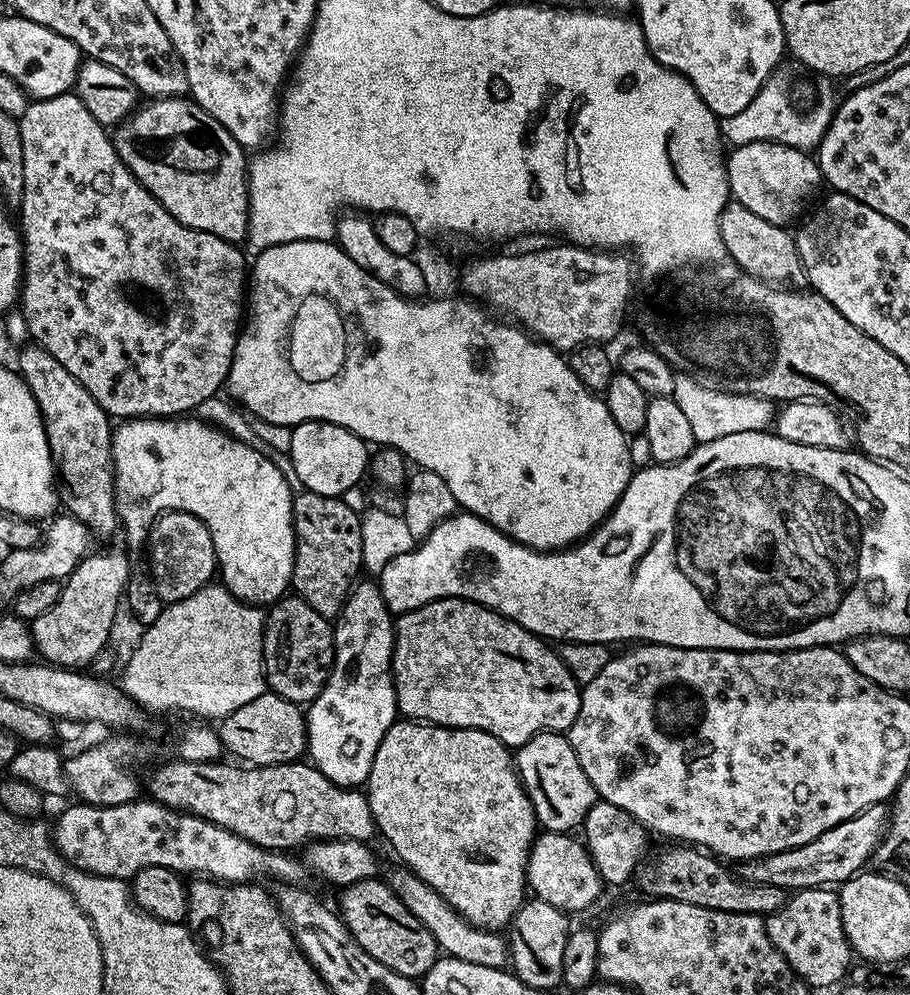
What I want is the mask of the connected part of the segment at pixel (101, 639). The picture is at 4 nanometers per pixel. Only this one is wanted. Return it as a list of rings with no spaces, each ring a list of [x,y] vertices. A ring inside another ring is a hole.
[[[120,552],[89,554],[63,581],[60,597],[46,614],[31,621],[32,642],[37,653],[53,666],[69,670],[83,669],[109,647],[108,635],[114,621],[116,604],[130,583],[128,560]]]

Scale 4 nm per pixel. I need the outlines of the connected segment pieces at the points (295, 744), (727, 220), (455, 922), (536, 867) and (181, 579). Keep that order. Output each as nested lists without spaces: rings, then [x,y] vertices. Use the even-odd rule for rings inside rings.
[[[266,690],[254,698],[254,702],[246,702],[246,706],[223,717],[219,721],[218,731],[223,751],[248,766],[295,763],[307,751],[307,717],[303,709],[271,690]]]
[[[729,202],[722,210],[720,233],[724,251],[727,259],[737,264],[735,267],[739,271],[777,286],[800,286],[806,280],[802,258],[796,249],[795,235],[787,231],[787,227],[766,222],[737,202]]]
[[[396,866],[389,876],[386,876],[389,888],[398,894],[402,906],[430,930],[430,934],[436,939],[437,949],[441,953],[453,956],[466,962],[474,962],[477,966],[490,966],[491,968],[504,968],[510,953],[505,937],[499,931],[491,928],[475,928],[473,924],[463,920],[459,914],[422,878],[418,878],[413,872],[409,872],[402,866]]]
[[[541,831],[528,855],[528,888],[542,902],[550,902],[566,914],[584,912],[600,896],[602,881],[587,847],[575,835]]]
[[[165,512],[152,523],[152,529],[148,532],[146,553],[148,552],[148,572],[154,590],[158,594],[161,605],[167,606],[174,602],[182,602],[182,598],[190,598],[198,590],[202,590],[207,584],[213,583],[218,572],[216,563],[216,551],[214,542],[210,538],[210,530],[194,514],[185,512]]]

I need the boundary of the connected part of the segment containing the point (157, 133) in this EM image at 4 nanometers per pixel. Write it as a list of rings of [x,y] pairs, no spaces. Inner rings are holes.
[[[161,96],[144,103],[115,129],[114,143],[122,162],[152,197],[187,228],[209,232],[234,245],[247,241],[246,149],[222,122],[214,122],[191,98]]]

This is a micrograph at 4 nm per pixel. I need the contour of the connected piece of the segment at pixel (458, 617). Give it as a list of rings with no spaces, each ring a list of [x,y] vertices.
[[[442,598],[418,610],[399,613],[395,617],[394,627],[396,646],[392,650],[392,675],[396,682],[396,706],[401,717],[426,724],[439,724],[442,728],[477,728],[486,734],[494,734],[494,738],[498,738],[512,750],[522,747],[528,739],[537,736],[539,732],[567,733],[574,718],[578,718],[582,688],[564,665],[561,653],[541,640],[539,636],[535,636],[530,630],[518,626],[518,622],[507,620],[493,608],[487,608],[481,604],[463,600],[463,598]]]

